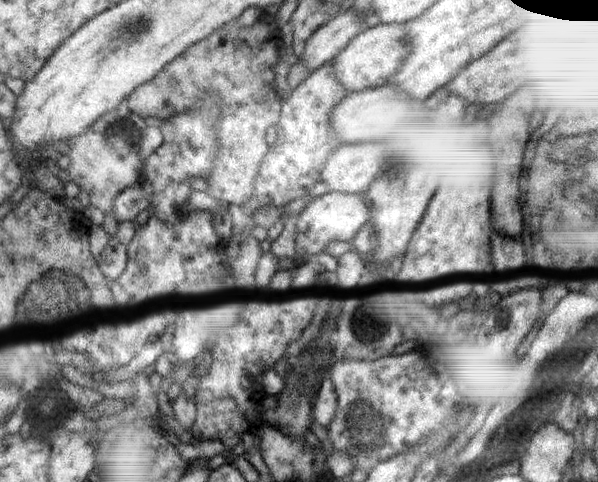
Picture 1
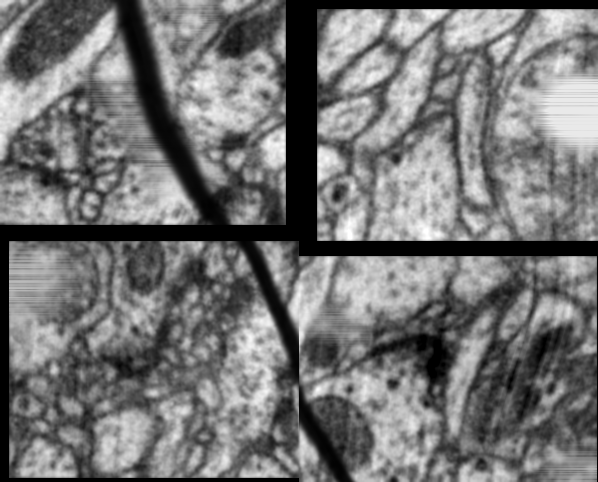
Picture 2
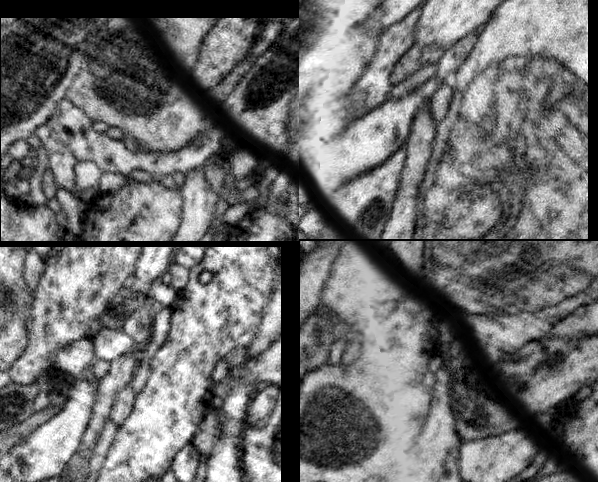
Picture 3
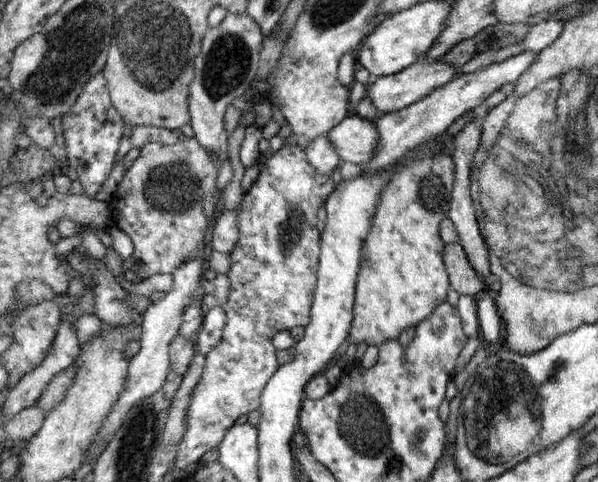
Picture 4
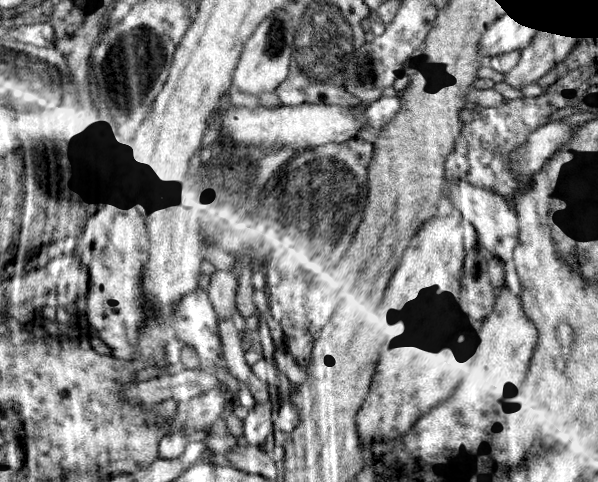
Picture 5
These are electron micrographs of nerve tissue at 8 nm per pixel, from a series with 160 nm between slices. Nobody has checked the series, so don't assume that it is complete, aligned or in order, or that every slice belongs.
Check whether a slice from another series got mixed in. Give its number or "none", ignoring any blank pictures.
none

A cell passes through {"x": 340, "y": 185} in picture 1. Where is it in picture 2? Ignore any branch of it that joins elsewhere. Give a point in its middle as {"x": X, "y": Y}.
{"x": 348, "y": 117}

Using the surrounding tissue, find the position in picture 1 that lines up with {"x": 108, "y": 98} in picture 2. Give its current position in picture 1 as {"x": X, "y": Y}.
{"x": 143, "y": 131}

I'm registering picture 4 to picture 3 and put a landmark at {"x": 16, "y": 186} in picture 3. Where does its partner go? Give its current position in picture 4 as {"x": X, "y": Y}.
{"x": 34, "y": 182}

